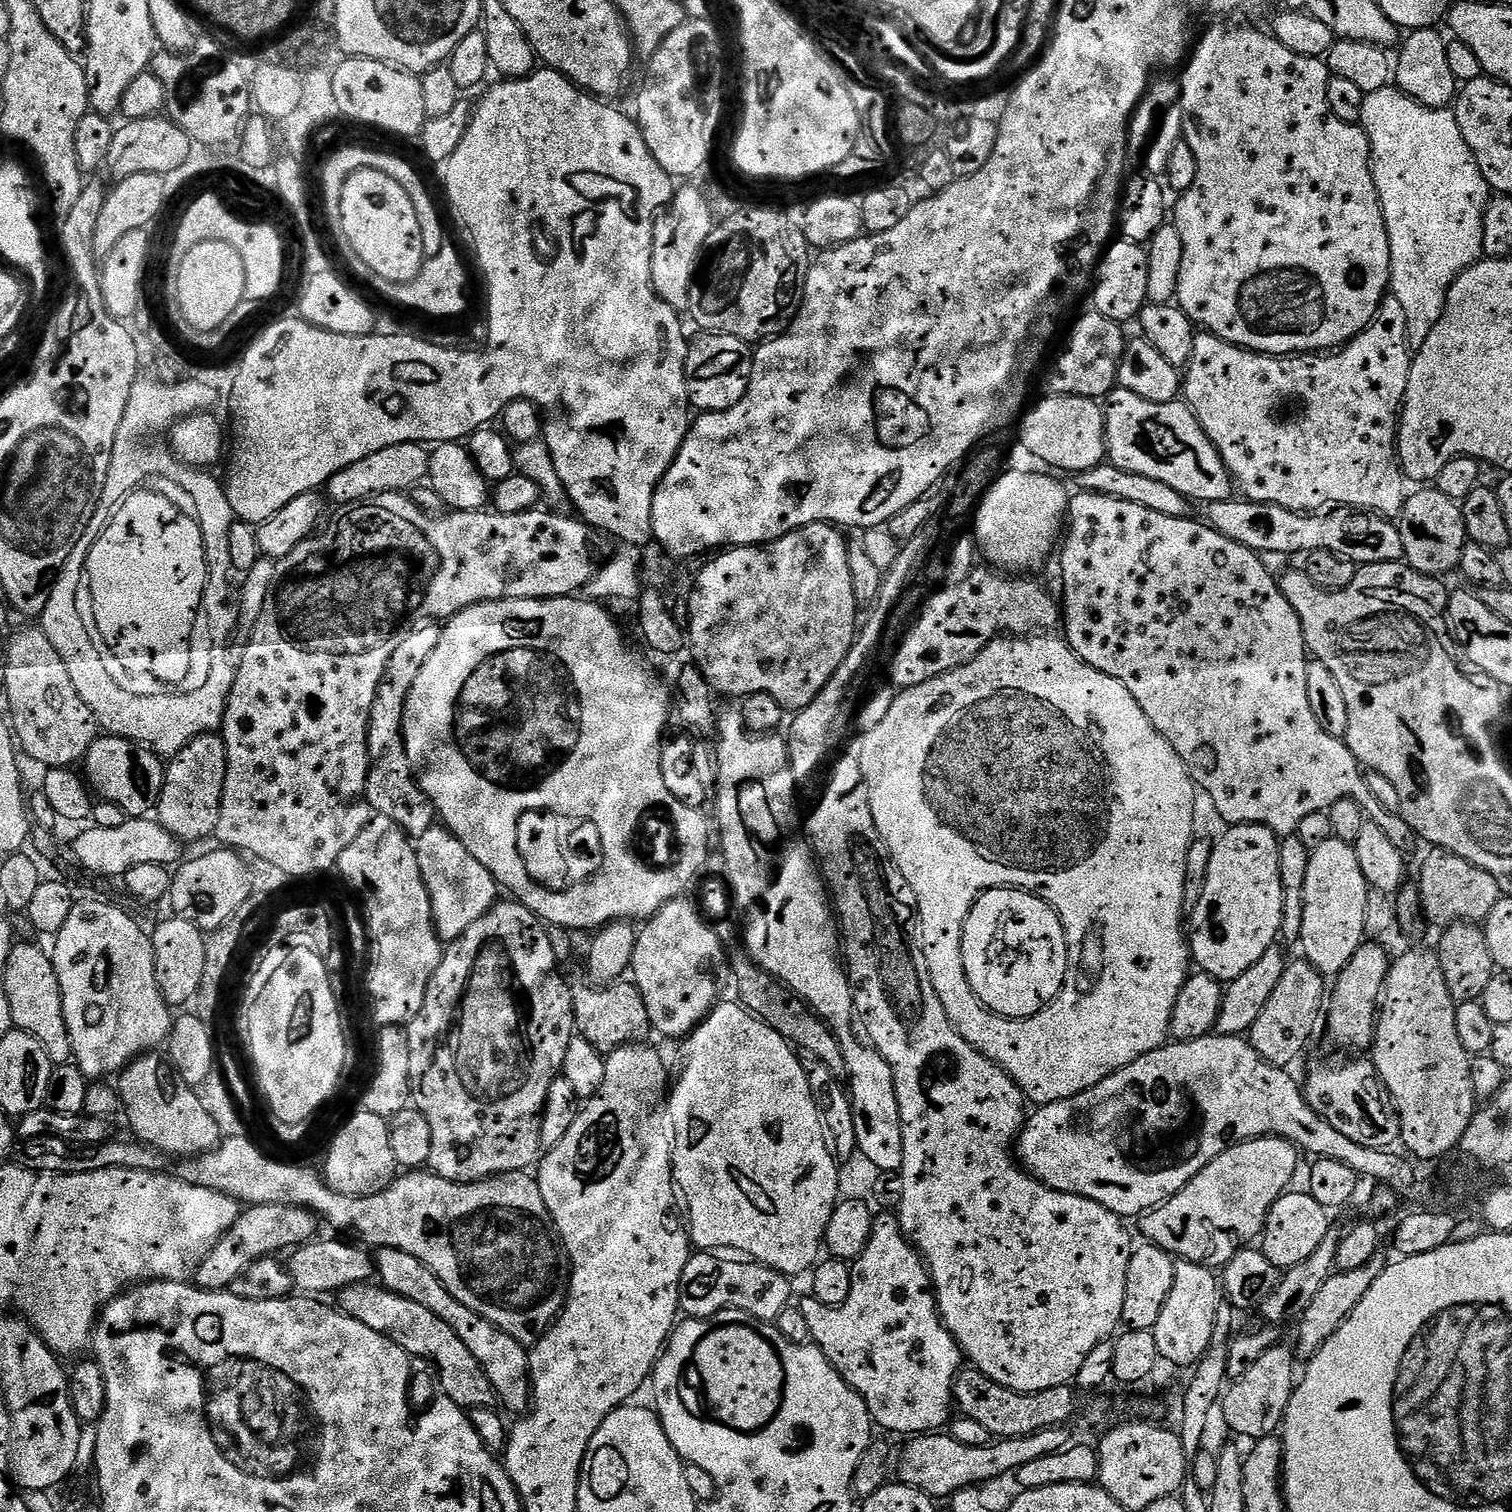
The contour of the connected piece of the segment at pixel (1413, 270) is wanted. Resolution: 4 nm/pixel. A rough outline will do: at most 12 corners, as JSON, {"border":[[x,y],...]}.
{"border":[[1399,88],[1359,125],[1419,346],[1484,256],[1490,189],[1455,111]]}

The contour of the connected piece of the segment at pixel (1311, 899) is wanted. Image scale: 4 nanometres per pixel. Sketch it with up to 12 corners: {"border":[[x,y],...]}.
{"border":[[1355,847],[1311,849],[1299,947],[1335,978],[1366,940]]}

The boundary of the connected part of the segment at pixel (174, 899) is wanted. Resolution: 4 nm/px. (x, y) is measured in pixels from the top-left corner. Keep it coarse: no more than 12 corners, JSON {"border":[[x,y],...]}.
{"border":[[236,850],[185,859],[172,877],[177,917],[211,934],[254,895]]}

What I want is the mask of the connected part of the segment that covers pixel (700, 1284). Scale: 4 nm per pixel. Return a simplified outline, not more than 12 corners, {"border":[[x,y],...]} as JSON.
{"border":[[697,1251],[680,1279],[688,1318],[728,1308],[774,1322],[789,1277]]}

